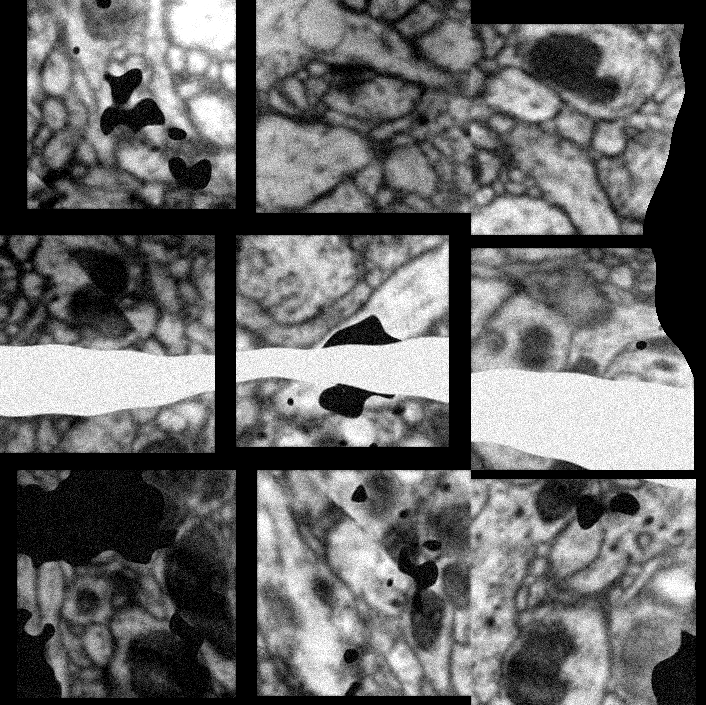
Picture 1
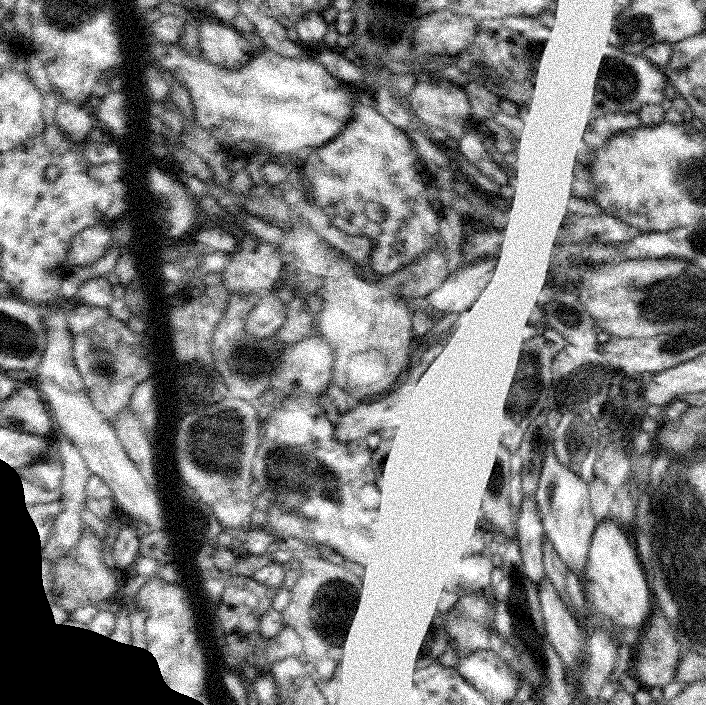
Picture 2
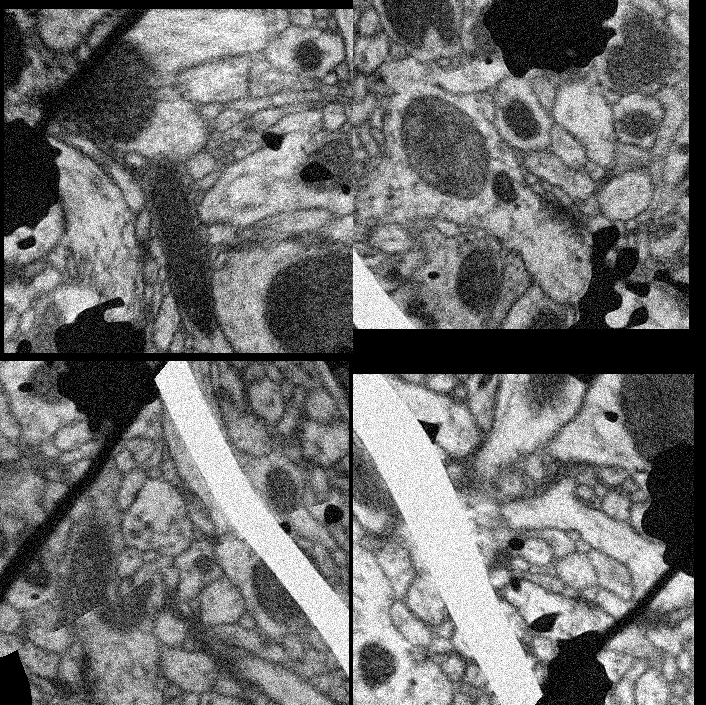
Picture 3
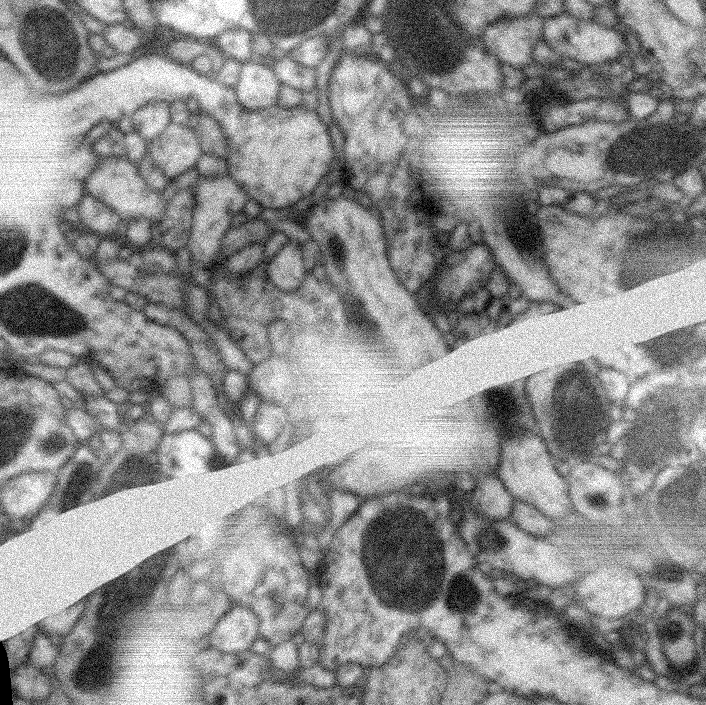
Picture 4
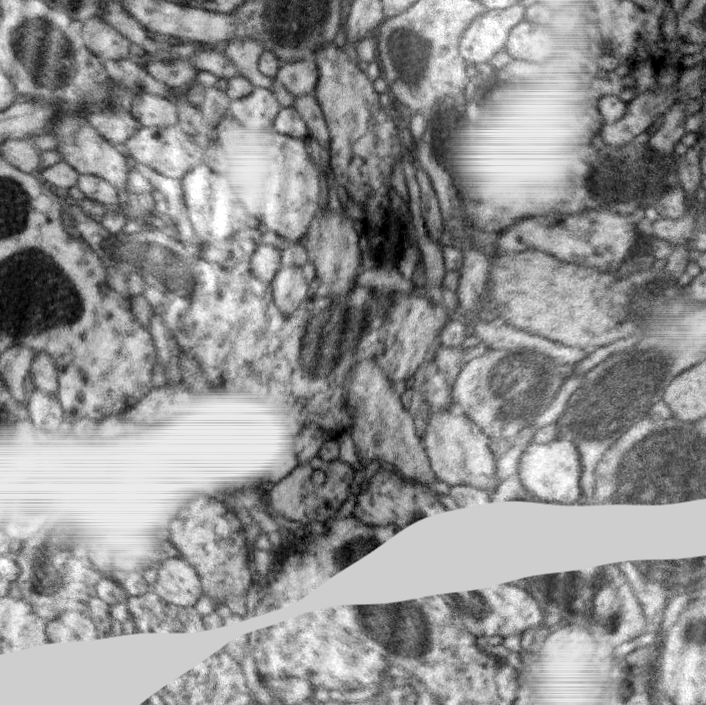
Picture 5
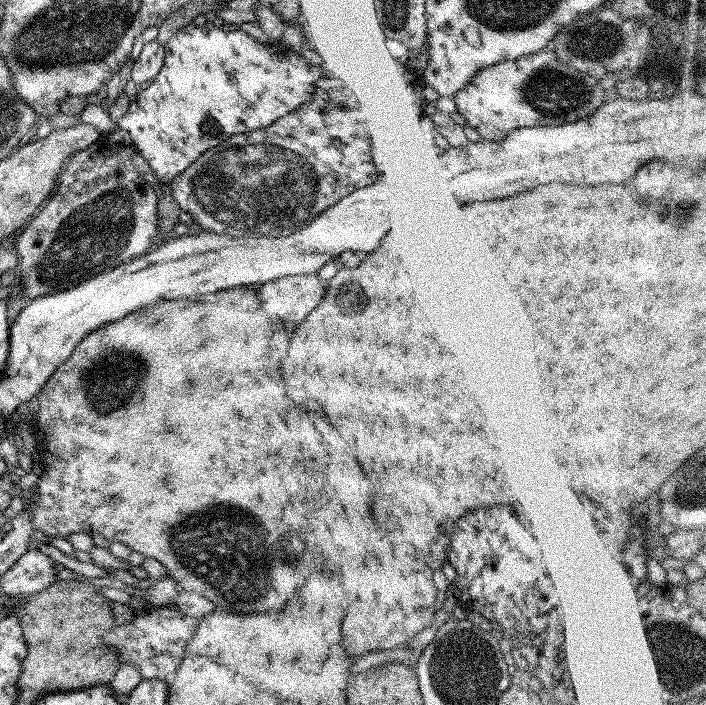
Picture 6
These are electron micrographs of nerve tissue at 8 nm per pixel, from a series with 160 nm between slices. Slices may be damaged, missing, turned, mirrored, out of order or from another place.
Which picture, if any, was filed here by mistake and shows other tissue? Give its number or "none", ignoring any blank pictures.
6

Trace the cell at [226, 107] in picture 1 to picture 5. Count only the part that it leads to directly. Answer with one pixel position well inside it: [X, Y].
[257, 113]

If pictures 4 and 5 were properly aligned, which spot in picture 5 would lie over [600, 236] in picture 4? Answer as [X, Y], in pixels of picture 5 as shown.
[588, 279]

